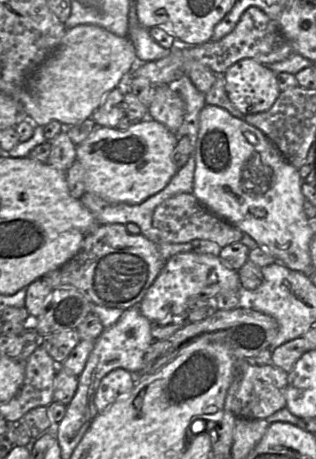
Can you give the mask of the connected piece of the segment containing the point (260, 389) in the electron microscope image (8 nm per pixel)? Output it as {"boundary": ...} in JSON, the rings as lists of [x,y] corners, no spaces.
{"boundary":[[[240,360],[240,384],[233,400],[233,413],[237,418],[267,419],[286,407],[288,373],[274,366],[255,365],[248,360]]]}

